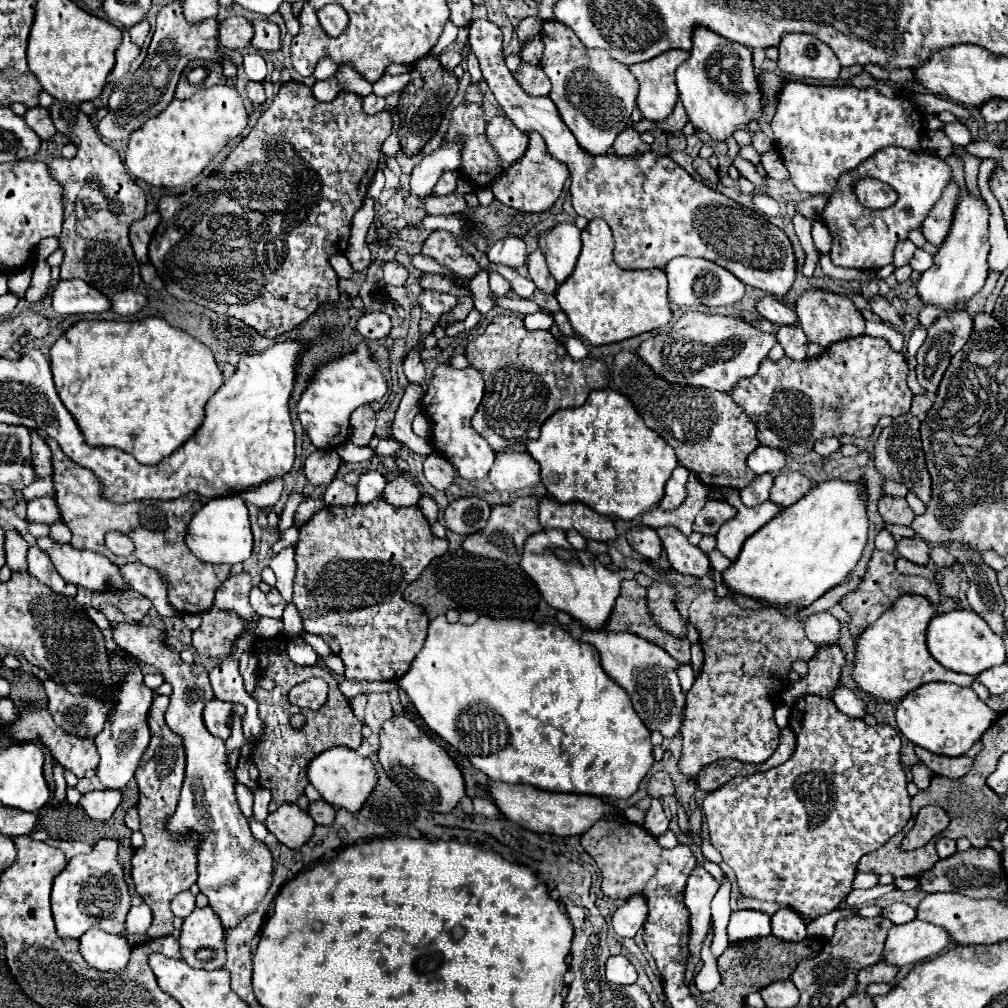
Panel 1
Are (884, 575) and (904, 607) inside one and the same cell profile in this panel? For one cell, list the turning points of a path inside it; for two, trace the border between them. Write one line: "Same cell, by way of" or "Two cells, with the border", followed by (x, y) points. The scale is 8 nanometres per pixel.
Two cells, with the border (859, 637), (861, 632), (868, 625), (874, 623), (884, 611), (887, 611), (898, 600), (900, 595), (905, 595), (906, 593), (923, 595), (938, 607)

